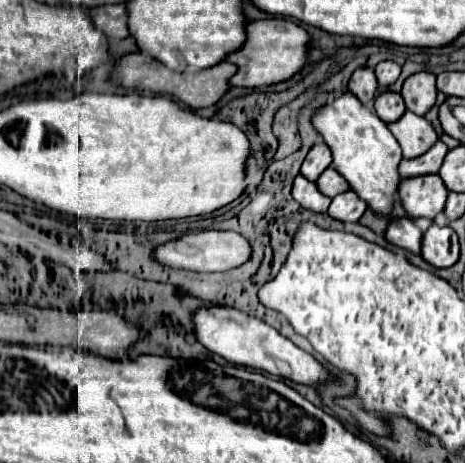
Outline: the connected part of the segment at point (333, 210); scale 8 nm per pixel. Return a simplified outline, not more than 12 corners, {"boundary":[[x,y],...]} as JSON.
{"boundary":[[348,190],[332,198],[328,214],[358,222],[368,206]]}

